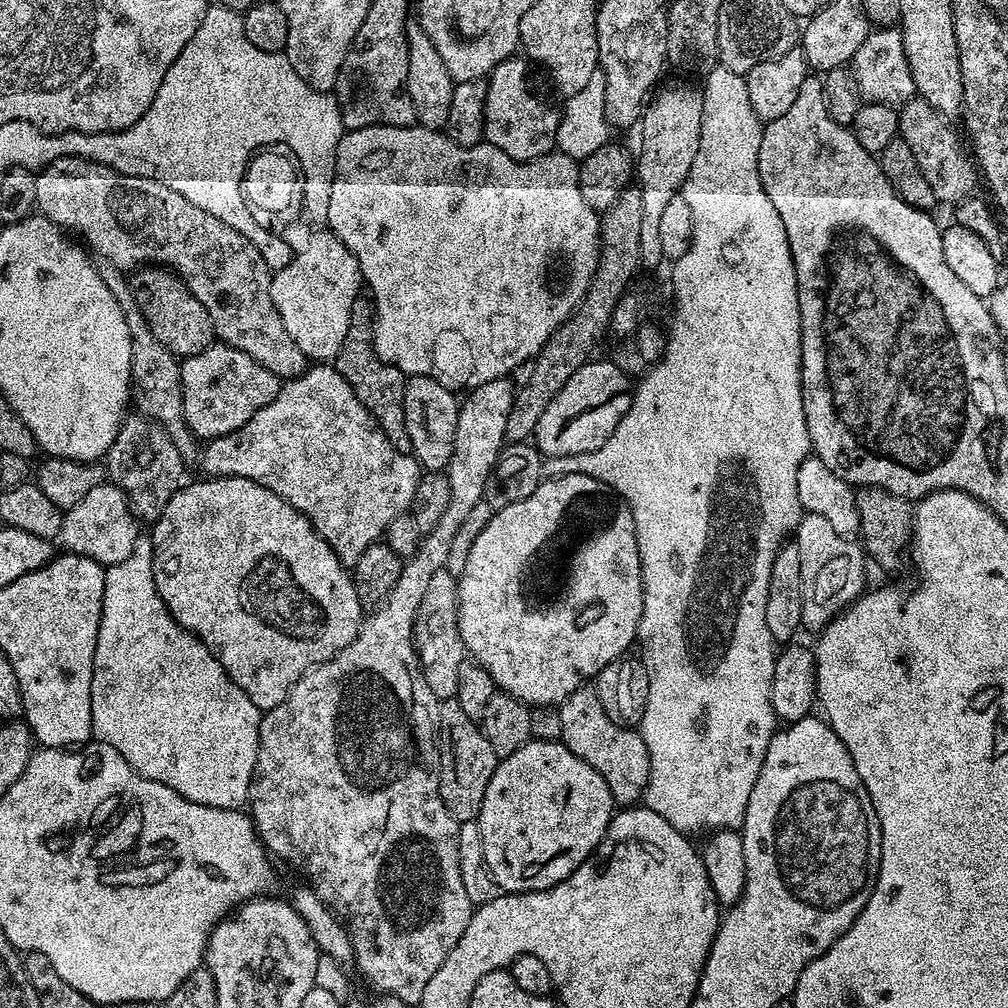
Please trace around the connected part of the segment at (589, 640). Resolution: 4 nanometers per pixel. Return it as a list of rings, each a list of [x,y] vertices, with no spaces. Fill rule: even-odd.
[[[566,474],[565,476],[553,476],[540,481],[540,485],[530,494],[530,498],[522,498],[522,502],[514,502],[514,506],[497,508],[493,511],[490,522],[486,522],[486,530],[474,538],[474,546],[470,546],[470,555],[466,557],[466,570],[456,581],[456,609],[458,610],[458,634],[464,643],[465,653],[471,659],[477,660],[490,674],[490,678],[496,683],[497,689],[502,692],[509,692],[514,698],[518,698],[523,704],[529,706],[559,706],[574,690],[585,687],[598,673],[610,662],[620,659],[633,647],[637,639],[636,631],[642,618],[642,606],[644,605],[644,583],[642,582],[642,566],[640,565],[640,555],[638,554],[638,542],[636,541],[636,527],[632,512],[628,509],[628,501],[624,500],[608,484],[603,484],[598,478],[590,478],[586,474]],[[562,524],[568,526],[568,534],[560,538],[574,538],[576,548],[574,552],[570,550],[574,558],[576,568],[568,568],[568,584],[562,590],[566,594],[558,596],[558,600],[548,600],[548,602],[530,602],[530,598],[518,596],[518,576],[520,576],[520,566],[528,558],[528,554],[546,538],[550,536],[556,528],[562,528]]]

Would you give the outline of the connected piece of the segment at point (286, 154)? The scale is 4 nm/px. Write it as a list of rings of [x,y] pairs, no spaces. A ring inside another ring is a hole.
[[[276,140],[276,144],[264,144],[264,156],[256,156],[256,160],[264,160],[264,164],[256,164],[256,180],[264,180],[266,184],[256,184],[252,188],[252,200],[240,200],[243,208],[252,212],[252,220],[264,228],[265,235],[269,235],[273,243],[283,243],[287,240],[282,228],[291,224],[292,219],[303,215],[308,204],[304,196],[304,164],[300,164],[300,156],[296,156],[296,148],[292,144],[284,144],[284,140]]]

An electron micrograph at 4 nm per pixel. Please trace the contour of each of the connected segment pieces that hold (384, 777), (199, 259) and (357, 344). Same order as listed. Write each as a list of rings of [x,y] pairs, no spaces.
[[[505,378],[502,380],[491,380],[486,382],[482,386],[471,389],[467,393],[468,396],[463,397],[460,404],[460,413],[458,414],[458,426],[456,427],[456,433],[454,434],[454,450],[452,451],[452,457],[448,463],[446,469],[446,475],[450,482],[450,502],[446,506],[446,514],[442,514],[442,519],[439,520],[438,526],[434,526],[434,530],[423,533],[418,550],[411,558],[404,560],[402,566],[402,574],[398,574],[398,582],[394,582],[394,590],[390,590],[390,594],[382,601],[380,601],[378,607],[372,612],[363,617],[358,634],[351,640],[343,650],[339,652],[337,656],[333,656],[332,659],[327,660],[324,664],[318,664],[315,668],[309,668],[303,676],[300,677],[300,681],[289,690],[288,696],[281,704],[267,709],[260,717],[260,745],[258,746],[258,758],[256,759],[256,765],[254,766],[254,774],[252,775],[252,785],[248,791],[248,803],[247,807],[250,809],[250,815],[255,823],[256,832],[260,835],[260,842],[268,849],[269,853],[277,861],[285,860],[292,868],[297,868],[302,875],[308,876],[307,883],[310,885],[313,892],[318,894],[318,898],[327,908],[331,908],[337,916],[342,918],[342,923],[345,928],[348,929],[348,938],[352,943],[352,958],[354,961],[354,968],[360,971],[360,976],[369,984],[370,987],[376,991],[376,994],[383,994],[386,996],[393,996],[398,998],[402,1002],[406,1002],[410,1006],[419,1005],[422,998],[422,990],[426,990],[426,982],[430,982],[430,978],[434,978],[434,973],[438,971],[438,966],[442,966],[442,962],[446,962],[446,954],[450,954],[450,950],[454,950],[454,942],[458,942],[458,938],[462,938],[462,930],[466,930],[466,922],[470,922],[472,917],[474,906],[470,902],[470,898],[466,898],[466,886],[462,886],[462,870],[460,869],[460,863],[458,862],[458,834],[460,833],[460,824],[451,816],[446,810],[446,806],[442,802],[442,794],[440,793],[440,750],[438,747],[438,721],[436,718],[436,710],[438,707],[438,701],[436,696],[430,690],[430,686],[426,682],[424,672],[420,669],[420,659],[416,653],[416,646],[414,643],[414,633],[416,631],[416,615],[418,610],[422,606],[422,598],[426,598],[426,590],[430,586],[430,578],[434,578],[436,572],[441,571],[444,568],[446,558],[450,554],[450,545],[454,538],[455,532],[458,531],[458,526],[462,526],[462,522],[468,517],[469,511],[473,506],[478,506],[478,502],[484,498],[484,491],[486,490],[486,478],[490,478],[490,470],[496,464],[496,459],[500,456],[500,451],[505,446],[504,435],[506,434],[506,418],[510,414],[512,409],[512,403],[516,397],[516,388],[514,384],[511,384],[511,379]]]
[[[77,156],[58,158],[39,169],[36,184],[35,207],[39,215],[69,233],[77,232],[72,234],[79,237],[97,257],[100,255],[101,261],[121,270],[159,266],[176,273],[190,294],[194,294],[194,298],[206,306],[206,314],[210,314],[210,322],[223,343],[250,354],[254,362],[262,362],[270,374],[281,378],[300,376],[309,367],[308,357],[298,350],[298,342],[294,342],[286,326],[282,326],[282,314],[278,314],[270,298],[273,273],[250,238],[238,234],[238,230],[226,226],[226,222],[218,222],[214,214],[206,214],[202,206],[194,206],[194,202],[182,198],[182,194],[162,186],[162,182],[154,178],[127,176],[93,160],[83,160]]]
[[[357,298],[352,307],[352,325],[346,330],[346,338],[338,350],[334,366],[350,382],[354,394],[358,394],[358,402],[366,406],[366,410],[378,422],[382,434],[400,452],[411,453],[410,434],[406,434],[406,410],[404,409],[404,382],[405,373],[400,372],[394,366],[390,366],[376,353],[374,328],[371,323],[360,320],[360,316],[371,317],[374,312],[374,304],[371,299]]]

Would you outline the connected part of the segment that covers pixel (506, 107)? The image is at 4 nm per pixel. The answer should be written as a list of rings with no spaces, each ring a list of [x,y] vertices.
[[[513,54],[507,60],[501,62],[495,70],[487,77],[488,94],[486,106],[484,107],[484,140],[493,144],[502,154],[506,154],[515,160],[536,160],[539,156],[547,156],[556,148],[556,135],[560,126],[561,113],[556,112],[544,100],[539,100],[534,93],[528,89],[528,68],[519,55]]]

